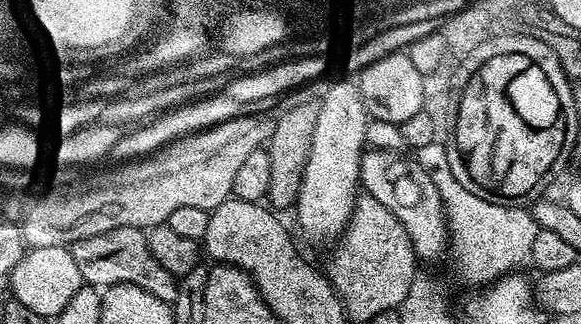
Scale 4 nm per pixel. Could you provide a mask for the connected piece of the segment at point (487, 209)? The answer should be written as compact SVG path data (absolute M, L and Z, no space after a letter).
M435 142L417 149L419 166L436 182L436 190L442 195L442 206L446 210L446 222L450 229L448 256L454 259L454 268L470 284L489 286L503 276L513 273L522 263L530 259L532 242L540 229L539 222L522 206L497 204L484 198L476 198L472 190L464 190L448 166L447 145Z

